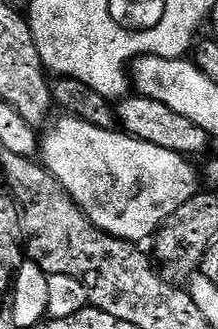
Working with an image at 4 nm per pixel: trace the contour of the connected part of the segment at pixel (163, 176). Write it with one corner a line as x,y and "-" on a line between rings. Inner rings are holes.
61,115
58,118
40,138
40,164
64,187
96,229
102,229
104,233
109,233
120,241
148,242
168,217
175,215
175,211
179,211
183,203
197,196
199,169
196,164
193,166
189,162
192,160
186,154
167,151
167,147
155,147
155,143
140,141
124,131
100,129
91,123
80,121
78,117

